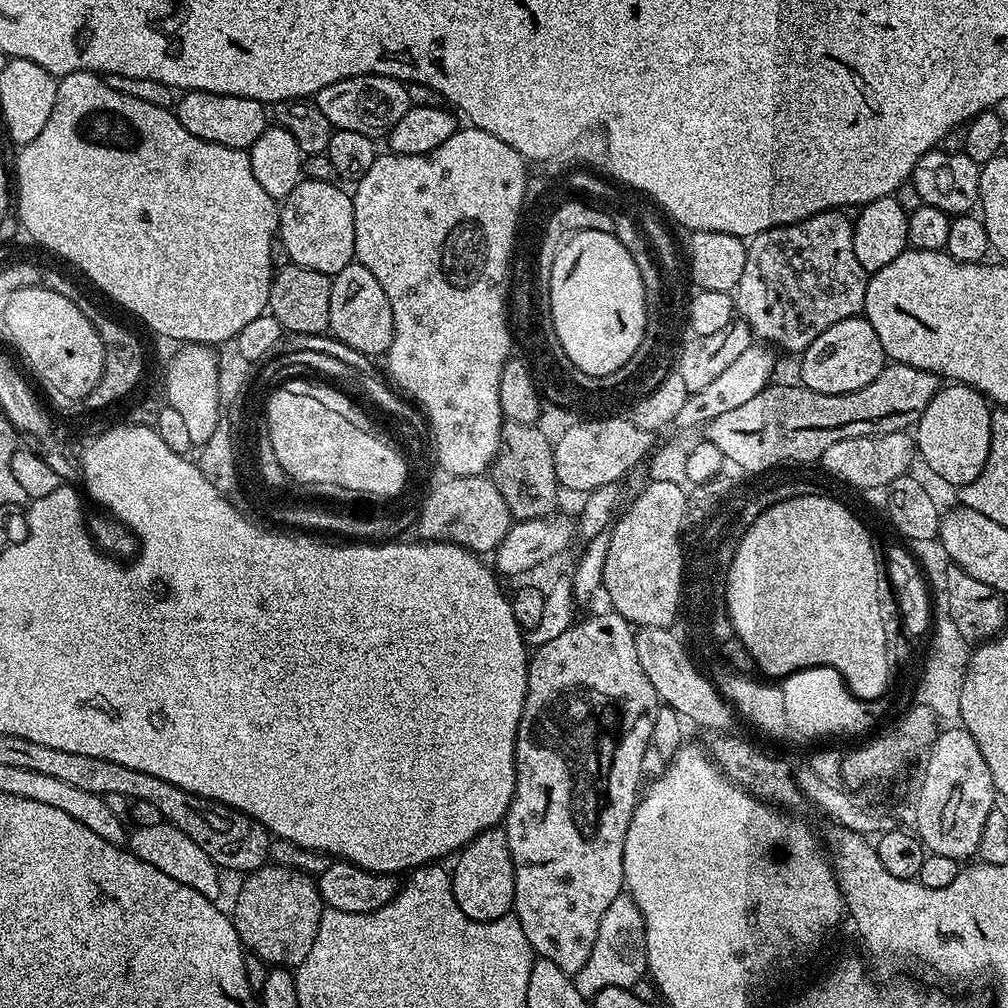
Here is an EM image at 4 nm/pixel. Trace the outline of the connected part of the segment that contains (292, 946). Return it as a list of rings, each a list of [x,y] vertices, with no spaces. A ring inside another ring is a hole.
[[[267,863],[257,872],[249,872],[243,877],[244,885],[230,907],[232,925],[238,934],[241,944],[247,951],[258,954],[269,966],[279,966],[289,970],[295,969],[310,954],[314,938],[318,938],[318,926],[326,910],[324,899],[320,896],[319,883],[305,872],[290,870],[286,866]]]

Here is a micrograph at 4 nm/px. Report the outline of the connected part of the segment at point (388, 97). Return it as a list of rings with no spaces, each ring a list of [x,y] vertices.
[[[355,76],[330,82],[330,86],[322,86],[322,90],[316,92],[314,103],[326,114],[326,122],[330,122],[335,131],[354,130],[354,134],[373,138],[387,137],[410,106],[407,87],[389,76]]]

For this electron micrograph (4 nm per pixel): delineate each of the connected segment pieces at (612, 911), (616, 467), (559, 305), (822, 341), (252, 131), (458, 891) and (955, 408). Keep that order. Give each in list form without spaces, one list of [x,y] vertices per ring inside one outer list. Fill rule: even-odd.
[[[621,894],[610,902],[606,914],[602,916],[602,922],[598,926],[599,943],[594,944],[594,950],[590,950],[590,958],[581,972],[575,973],[576,988],[586,998],[591,998],[601,992],[606,986],[618,986],[629,988],[636,986],[640,979],[646,976],[646,958],[643,953],[638,952],[633,960],[628,956],[622,956],[626,950],[625,936],[641,935],[643,933],[644,916],[638,910],[638,906],[627,894]]]
[[[608,420],[604,428],[590,431],[585,424],[572,424],[555,441],[554,470],[556,483],[561,489],[587,494],[607,484],[616,484],[639,462],[657,447],[657,437],[650,430],[641,430],[633,424],[620,424],[620,420]]]
[[[598,230],[578,231],[563,241],[550,274],[550,306],[553,330],[562,350],[586,375],[600,377],[622,367],[638,350],[647,326],[647,304],[638,266],[616,236]]]
[[[851,316],[842,322],[834,322],[830,330],[822,330],[814,342],[799,357],[800,380],[803,387],[822,394],[846,394],[854,390],[862,390],[886,366],[886,357],[882,350],[882,342],[878,342],[878,334],[874,334],[874,326],[860,316]]]
[[[185,91],[181,96],[184,97],[175,101],[174,111],[178,122],[182,122],[182,126],[194,134],[194,138],[248,150],[270,127],[270,116],[265,105],[254,98],[190,91]]]
[[[503,827],[487,828],[475,836],[466,847],[460,849],[455,857],[456,869],[451,869],[454,898],[466,914],[478,922],[490,922],[513,911],[516,903],[514,894],[514,862],[510,858],[510,846],[506,842]],[[457,859],[457,860],[456,860]]]
[[[948,382],[930,398],[930,406],[914,426],[914,448],[919,459],[946,482],[957,486],[974,482],[990,454],[990,418],[993,409],[987,396],[968,384]]]

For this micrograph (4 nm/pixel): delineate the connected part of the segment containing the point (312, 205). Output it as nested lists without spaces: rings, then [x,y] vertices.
[[[301,179],[296,189],[279,205],[280,226],[278,229],[279,243],[284,243],[284,252],[291,263],[306,270],[320,271],[328,277],[337,276],[346,265],[353,263],[354,250],[354,206],[352,197],[339,188],[339,183],[318,182],[317,180]]]

